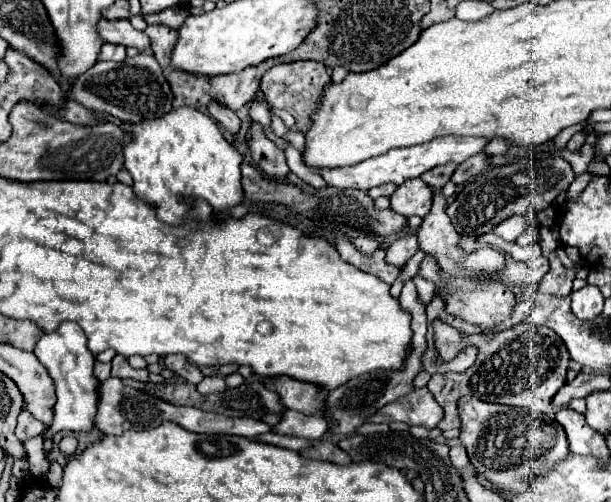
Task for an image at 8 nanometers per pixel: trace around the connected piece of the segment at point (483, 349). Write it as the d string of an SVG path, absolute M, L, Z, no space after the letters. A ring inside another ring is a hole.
M434 322L434 338L442 360L452 360L466 346L474 346L478 350L476 362L468 370L446 372L446 374L436 372L428 382L428 390L434 394L436 402L444 408L444 420L438 424L440 430L460 428L458 400L462 396L474 396L478 400L486 400L494 404L524 406L540 412L550 412L552 396L566 382L566 370L570 360L568 348L564 346L562 338L546 326L520 322L514 328L502 330L492 338L484 338L480 334L464 336L442 322Z

